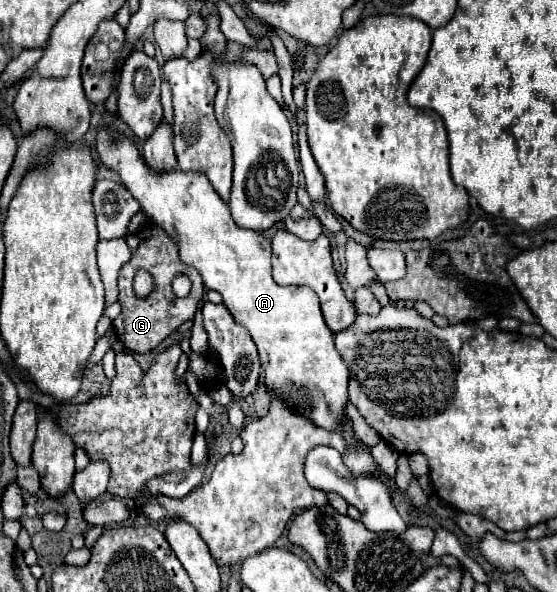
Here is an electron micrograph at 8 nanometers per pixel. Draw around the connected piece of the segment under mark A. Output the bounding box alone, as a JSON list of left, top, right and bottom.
[97,130,349,432]

